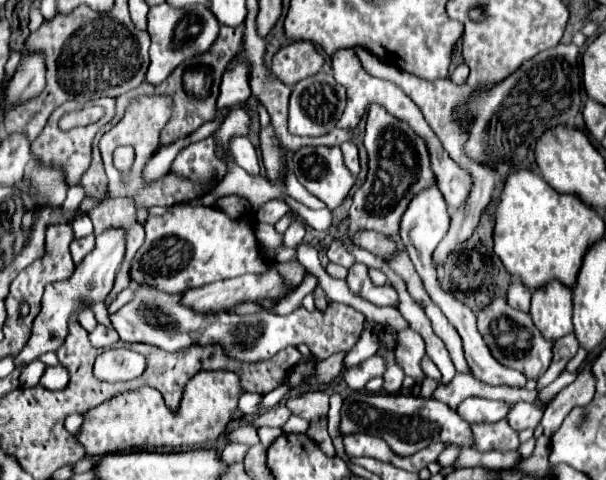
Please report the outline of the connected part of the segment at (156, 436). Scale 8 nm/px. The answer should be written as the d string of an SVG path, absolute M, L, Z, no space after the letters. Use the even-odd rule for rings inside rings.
M198 372L186 384L182 404L176 414L166 410L166 404L150 386L128 390L112 396L104 404L84 414L78 444L86 450L86 456L104 456L126 450L192 450L202 448L228 430L238 410L238 400L244 394L240 378L234 372Z

